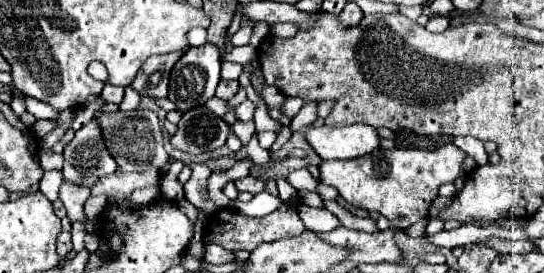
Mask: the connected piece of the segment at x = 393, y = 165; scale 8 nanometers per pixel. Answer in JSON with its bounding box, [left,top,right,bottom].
[319,144,467,230]

